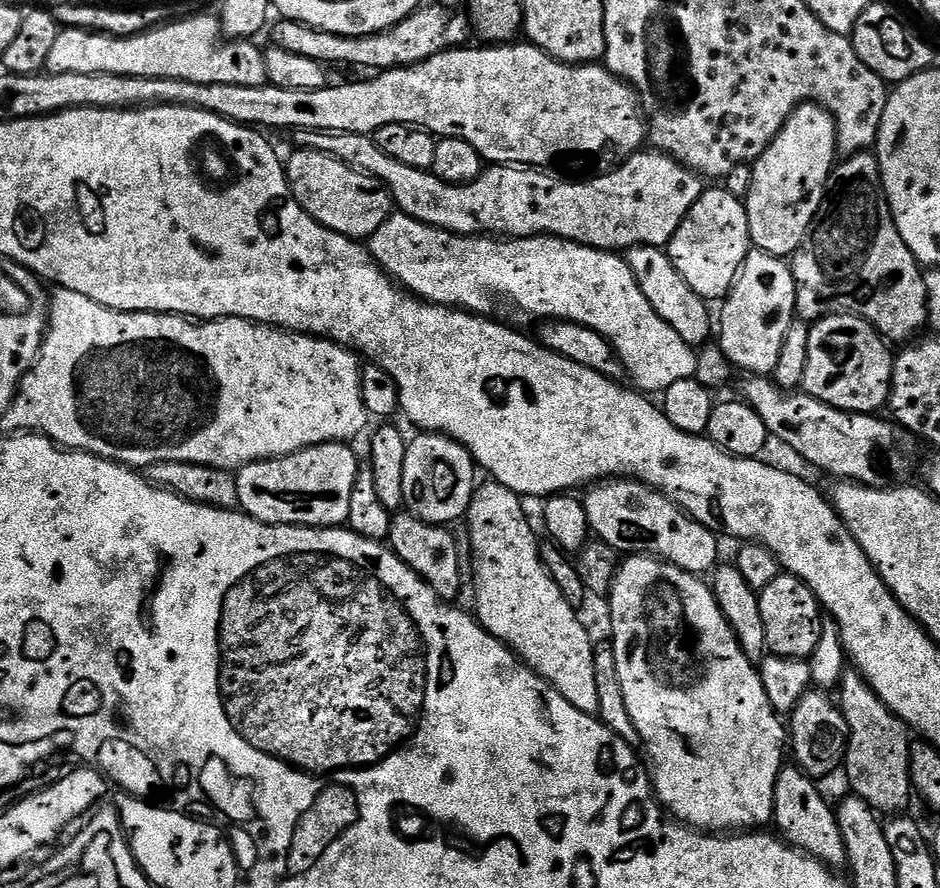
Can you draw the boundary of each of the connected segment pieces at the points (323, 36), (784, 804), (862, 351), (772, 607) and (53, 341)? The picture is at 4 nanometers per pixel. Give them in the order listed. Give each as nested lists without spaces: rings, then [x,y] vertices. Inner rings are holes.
[[[427,6],[410,13],[405,20],[398,22],[387,32],[375,32],[373,36],[339,36],[287,18],[281,19],[279,22],[281,24],[272,32],[273,38],[276,39],[273,40],[275,47],[288,50],[290,54],[302,54],[302,58],[314,58],[319,64],[325,66],[349,64],[352,68],[376,68],[372,70],[406,68],[409,64],[429,60],[431,56],[436,56],[440,52],[467,45],[469,43],[468,36],[470,37],[470,21],[467,15],[455,16],[454,13],[447,12],[444,8],[427,8]]]
[[[785,766],[780,770],[780,777],[776,779],[774,790],[775,831],[792,847],[815,856],[817,860],[833,869],[840,870],[848,863],[846,846],[842,842],[842,832],[838,830],[838,822],[833,805],[824,801],[822,793],[816,789],[817,781],[813,777],[805,776],[796,766]]]
[[[826,316],[822,320],[815,321],[809,327],[808,337],[810,338],[810,354],[806,358],[806,374],[802,385],[803,391],[807,395],[816,400],[821,400],[823,404],[828,404],[831,408],[836,408],[840,412],[851,412],[853,414],[876,414],[881,411],[880,407],[883,409],[887,405],[888,395],[892,392],[892,362],[894,356],[891,351],[888,353],[889,345],[871,324],[857,316]]]
[[[781,574],[770,582],[770,586],[758,593],[762,610],[762,630],[766,630],[766,649],[773,656],[808,660],[822,638],[825,613],[820,606],[820,599],[797,576]]]
[[[57,287],[55,291],[52,302],[50,298],[46,308],[46,331],[44,343],[40,345],[40,355],[32,365],[32,370],[21,380],[20,388],[12,399],[12,405],[2,413],[5,433],[36,433],[48,437],[61,449],[89,452],[101,456],[103,460],[113,460],[115,464],[122,464],[133,470],[143,470],[151,464],[182,462],[221,468],[235,473],[248,464],[258,463],[259,460],[276,460],[279,456],[289,456],[319,444],[352,442],[352,439],[370,423],[360,393],[361,361],[357,353],[340,347],[333,340],[321,340],[319,336],[309,336],[303,332],[286,332],[271,326],[253,324],[252,321],[237,316],[193,322],[182,316],[162,312],[116,312],[86,298],[86,294],[78,294],[69,288]]]

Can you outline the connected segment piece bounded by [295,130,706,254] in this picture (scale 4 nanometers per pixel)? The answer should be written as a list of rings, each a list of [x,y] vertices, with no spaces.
[[[303,130],[295,133],[297,145],[300,148],[309,148],[310,150],[318,150],[322,154],[330,154],[334,158],[338,158],[338,162],[346,162],[346,166],[350,166],[359,172],[366,172],[369,176],[373,176],[376,180],[382,181],[384,187],[392,195],[395,207],[399,211],[405,212],[410,218],[414,218],[423,224],[429,224],[435,228],[441,228],[447,232],[454,232],[457,236],[490,236],[493,238],[523,238],[525,236],[557,236],[560,240],[569,240],[575,244],[585,244],[588,248],[598,248],[602,252],[623,253],[625,250],[636,247],[656,247],[663,249],[672,240],[672,235],[678,230],[678,226],[688,217],[688,212],[694,206],[694,202],[698,202],[698,198],[706,191],[706,184],[696,173],[689,171],[662,152],[655,150],[641,150],[635,156],[625,160],[623,164],[613,167],[613,172],[608,172],[605,176],[596,176],[593,180],[580,180],[575,184],[572,180],[559,180],[556,176],[551,176],[551,171],[537,170],[527,166],[488,166],[481,172],[478,178],[474,178],[474,182],[469,184],[447,184],[442,182],[431,171],[423,172],[422,170],[414,170],[410,166],[402,166],[402,162],[394,162],[394,158],[386,158],[386,154],[382,154],[382,150],[378,150],[378,146],[372,141],[371,135],[363,132],[306,132]]]

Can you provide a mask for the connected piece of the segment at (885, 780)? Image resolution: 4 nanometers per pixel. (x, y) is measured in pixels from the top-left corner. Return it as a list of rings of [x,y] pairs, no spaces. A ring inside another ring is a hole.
[[[855,670],[845,671],[838,685],[838,707],[844,716],[844,721],[848,727],[846,737],[846,747],[844,749],[844,763],[842,773],[848,779],[851,795],[862,798],[870,807],[876,809],[877,813],[900,814],[904,807],[911,800],[914,800],[911,774],[909,772],[910,750],[910,729],[907,724],[903,724],[900,719],[882,702],[882,698],[874,689],[870,687],[863,676]]]

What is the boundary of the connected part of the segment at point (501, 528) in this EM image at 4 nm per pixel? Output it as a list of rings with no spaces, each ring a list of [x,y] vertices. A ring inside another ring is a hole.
[[[495,482],[481,483],[472,494],[472,505],[466,513],[466,538],[472,547],[472,582],[476,588],[475,619],[485,632],[511,648],[528,667],[551,684],[578,710],[596,716],[598,713],[598,682],[594,682],[596,648],[588,628],[576,617],[577,609],[558,590],[540,561],[540,544],[532,533],[532,524],[524,513],[525,501],[506,486]]]

